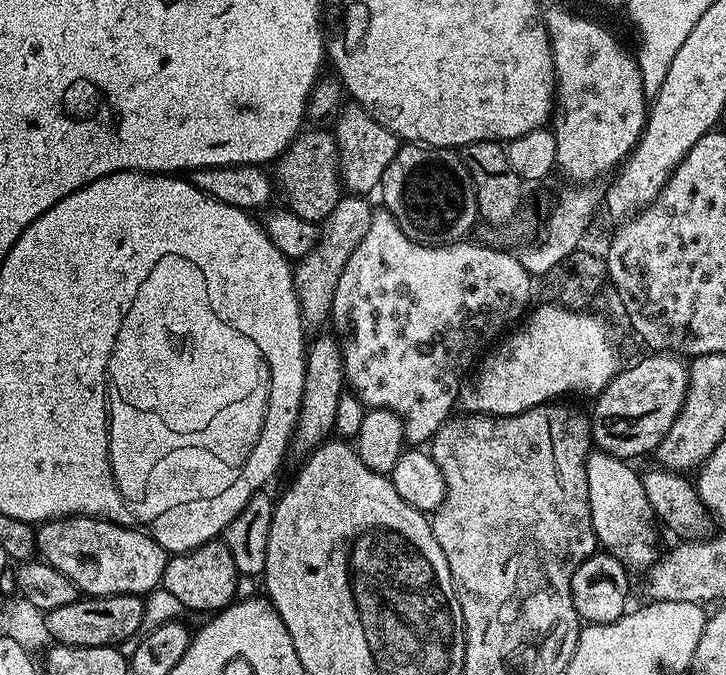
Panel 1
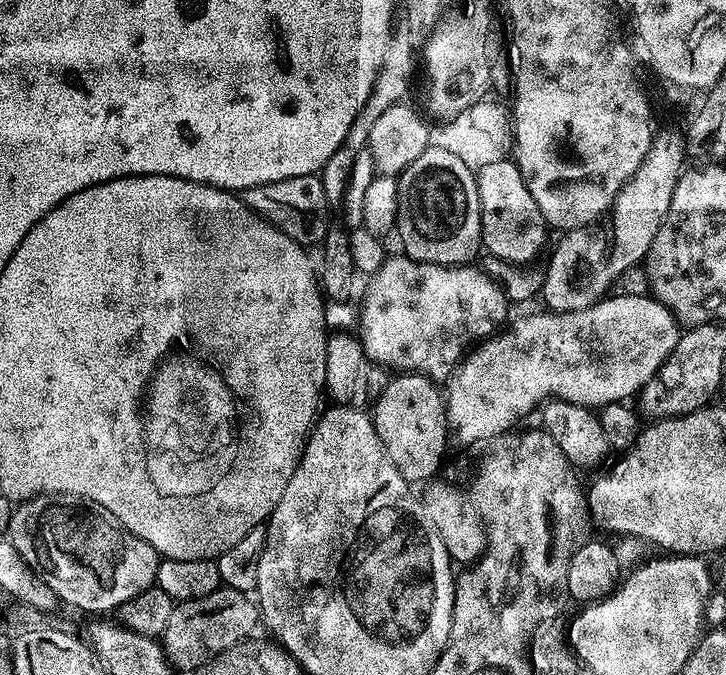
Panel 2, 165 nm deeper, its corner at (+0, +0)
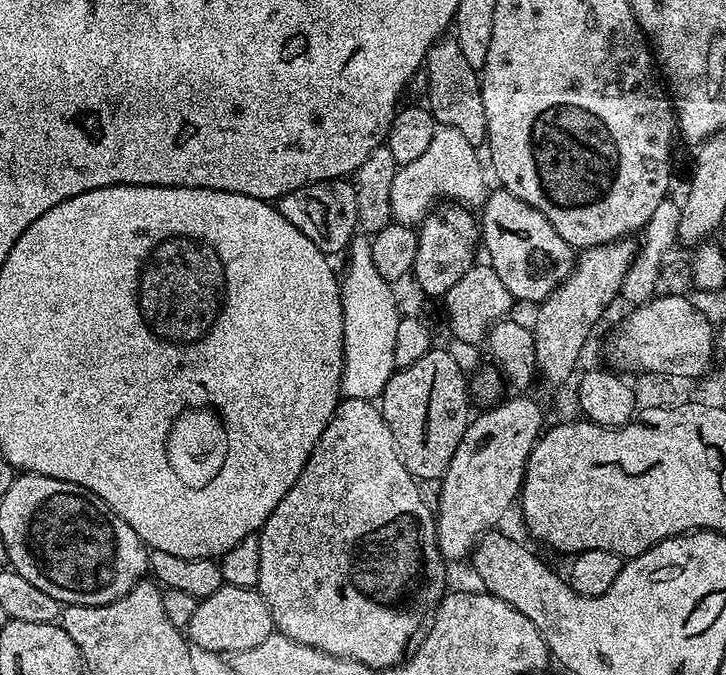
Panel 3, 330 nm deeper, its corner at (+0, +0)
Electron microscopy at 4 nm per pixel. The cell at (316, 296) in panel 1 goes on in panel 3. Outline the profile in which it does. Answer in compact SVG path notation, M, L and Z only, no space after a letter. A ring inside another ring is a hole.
M437 127L434 138L430 138L430 146L421 154L414 158L414 162L399 165L394 174L394 184L390 186L388 195L388 205L392 211L392 219L398 224L409 226L419 225L420 221L428 217L437 202L455 202L464 205L469 210L479 209L488 201L490 185L484 177L484 168L480 165L480 160L476 157L477 145L466 142L466 138L458 130Z

